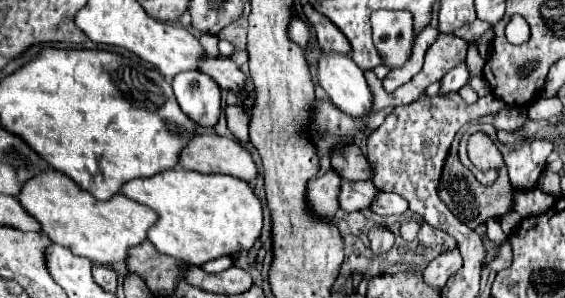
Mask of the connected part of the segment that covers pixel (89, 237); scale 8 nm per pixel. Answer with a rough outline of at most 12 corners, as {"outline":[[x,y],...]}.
{"outline":[[54,169],[18,201],[42,231],[100,265],[158,221],[122,193],[98,201]]}

